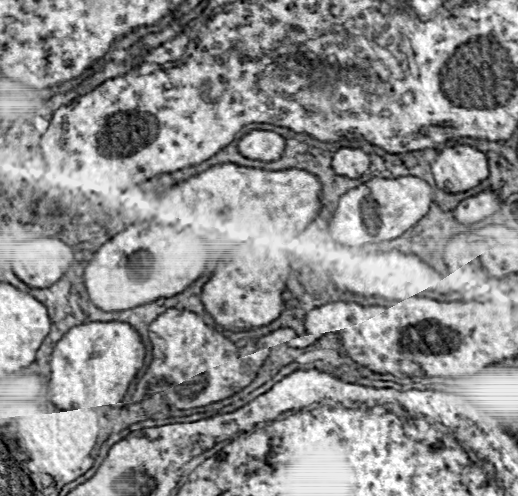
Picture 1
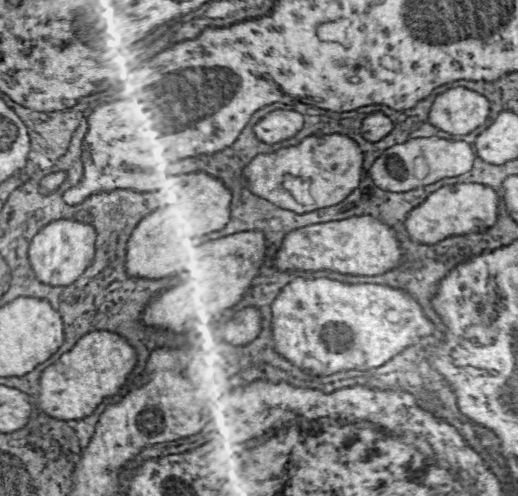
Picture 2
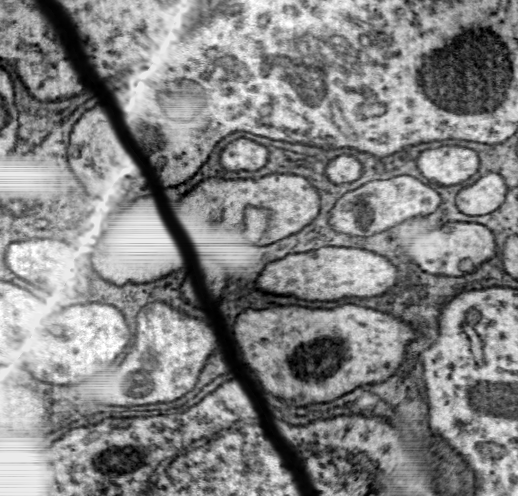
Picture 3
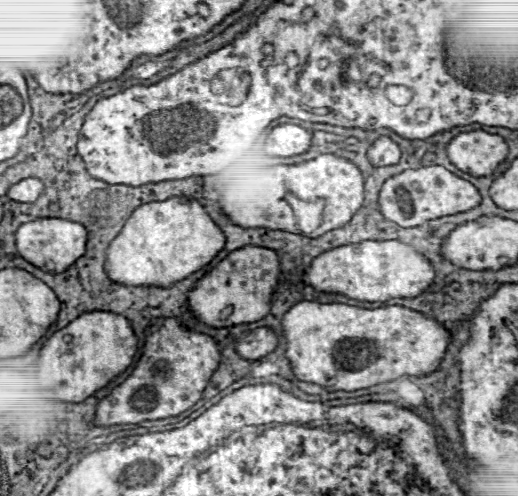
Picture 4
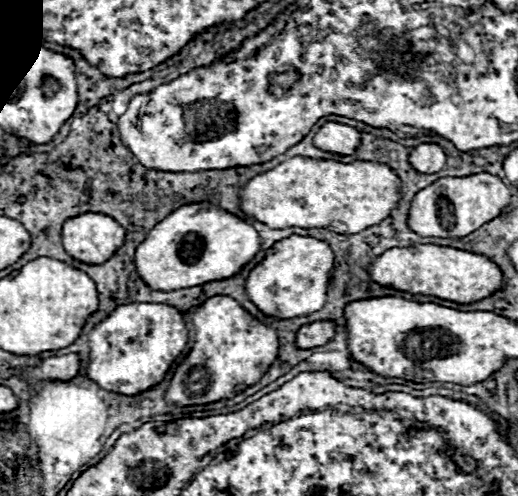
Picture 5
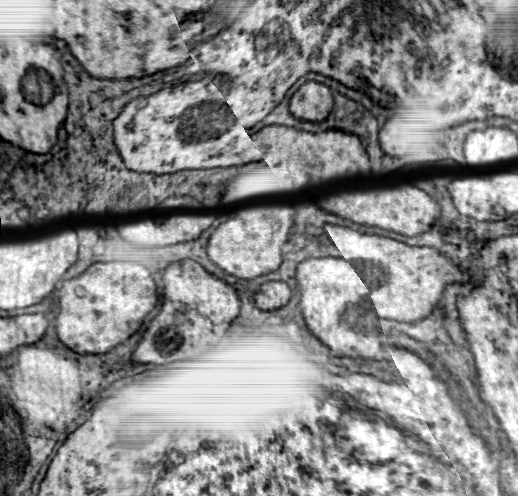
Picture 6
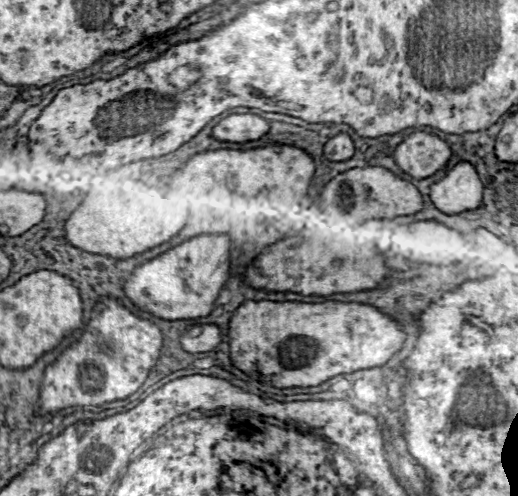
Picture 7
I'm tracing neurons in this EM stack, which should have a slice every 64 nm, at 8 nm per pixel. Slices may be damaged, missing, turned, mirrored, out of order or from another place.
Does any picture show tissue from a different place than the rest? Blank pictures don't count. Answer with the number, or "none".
none

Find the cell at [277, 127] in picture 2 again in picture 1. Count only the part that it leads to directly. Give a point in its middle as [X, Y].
[261, 146]

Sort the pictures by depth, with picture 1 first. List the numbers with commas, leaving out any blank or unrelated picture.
1, 5, 6, 3, 4, 7, 2

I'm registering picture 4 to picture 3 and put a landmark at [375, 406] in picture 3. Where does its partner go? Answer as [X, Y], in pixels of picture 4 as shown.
[418, 398]

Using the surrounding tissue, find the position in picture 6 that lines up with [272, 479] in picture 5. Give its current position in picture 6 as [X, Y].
[244, 441]

